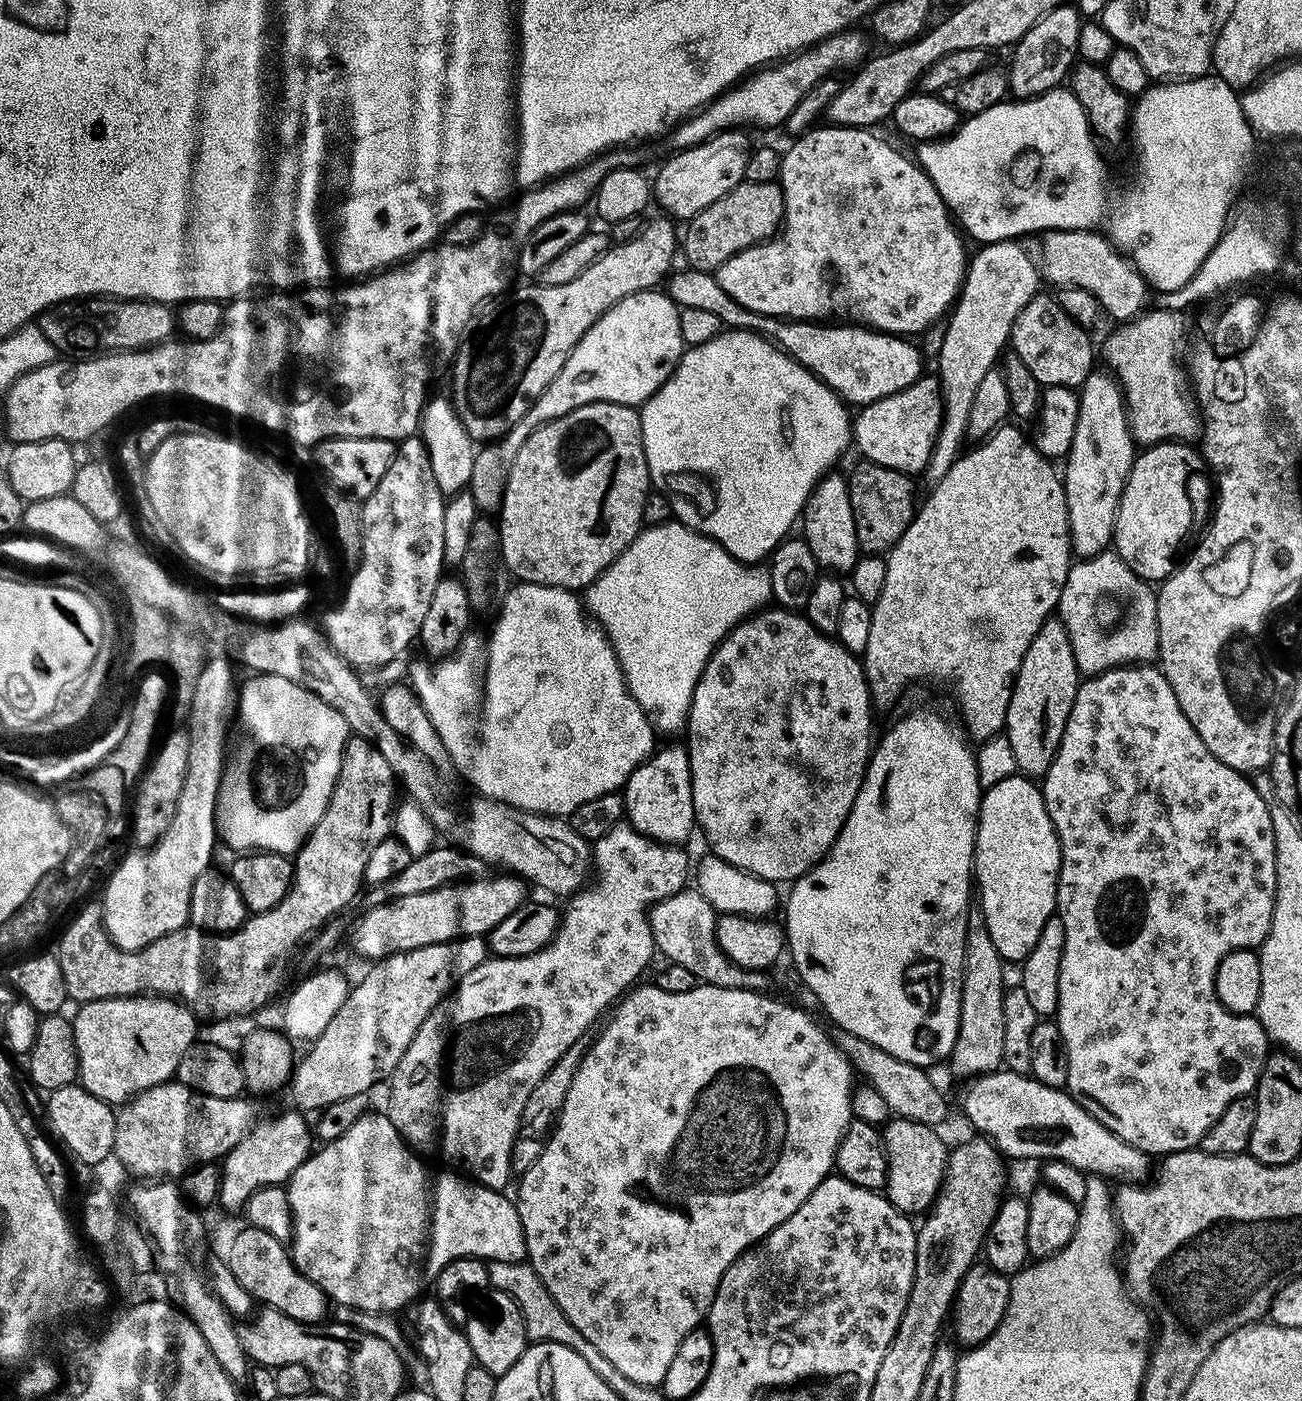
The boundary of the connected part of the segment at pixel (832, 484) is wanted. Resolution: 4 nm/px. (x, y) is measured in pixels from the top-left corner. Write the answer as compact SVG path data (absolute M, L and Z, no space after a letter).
M833 470L823 476L814 486L802 513L804 532L802 538L819 562L821 569L832 574L848 574L860 561L862 555L858 546L858 534L854 532L854 510L850 506L848 477Z

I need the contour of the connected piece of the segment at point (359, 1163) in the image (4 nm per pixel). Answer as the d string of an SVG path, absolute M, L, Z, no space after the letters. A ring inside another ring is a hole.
M375 1110L369 1111L346 1134L338 1138L327 1141L324 1148L313 1151L307 1160L298 1166L298 1170L288 1179L286 1191L288 1194L288 1205L292 1211L292 1239L290 1241L290 1255L299 1270L310 1282L314 1282L328 1295L329 1301L333 1305L341 1304L350 1306L360 1311L379 1312L379 1313L399 1313L399 1308L407 1309L413 1302L421 1299L424 1287L435 1285L438 1274L450 1262L458 1258L475 1256L478 1260L491 1262L510 1262L511 1264L521 1263L527 1257L526 1238L522 1230L520 1215L515 1203L511 1199L504 1197L503 1191L487 1188L484 1184L477 1184L471 1178L465 1178L452 1170L440 1170L444 1172L431 1172L427 1168L425 1161L409 1145L405 1144L404 1139L398 1134L394 1122L390 1122L387 1114L380 1116Z

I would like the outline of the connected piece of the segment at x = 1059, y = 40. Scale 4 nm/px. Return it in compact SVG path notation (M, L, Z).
M1066 2L1050 14L1038 18L1026 34L1011 49L1012 65L1007 65L1008 86L1011 95L1016 98L1031 98L1040 96L1044 92L1050 92L1054 88L1061 87L1069 79L1078 57L1078 34L1082 17L1079 8Z

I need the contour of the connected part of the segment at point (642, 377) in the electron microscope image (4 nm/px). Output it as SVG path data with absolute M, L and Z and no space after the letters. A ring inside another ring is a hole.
M649 290L627 296L606 310L606 314L602 314L598 322L586 330L586 334L582 334L554 382L546 386L528 413L518 418L516 425L505 436L485 443L477 451L467 491L472 492L472 500L480 507L479 511L492 514L499 509L510 466L518 450L522 450L522 442L526 442L536 428L587 404L610 402L640 406L650 399L671 376L676 363L686 351L682 329L678 326L679 317L680 308L664 290Z

